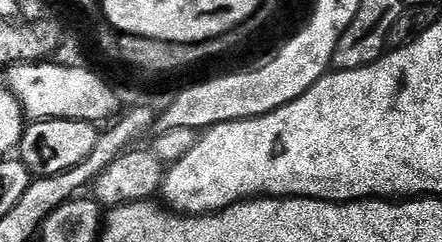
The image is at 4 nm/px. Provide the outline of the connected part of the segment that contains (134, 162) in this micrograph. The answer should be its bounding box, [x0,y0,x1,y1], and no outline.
[92,127,198,210]

